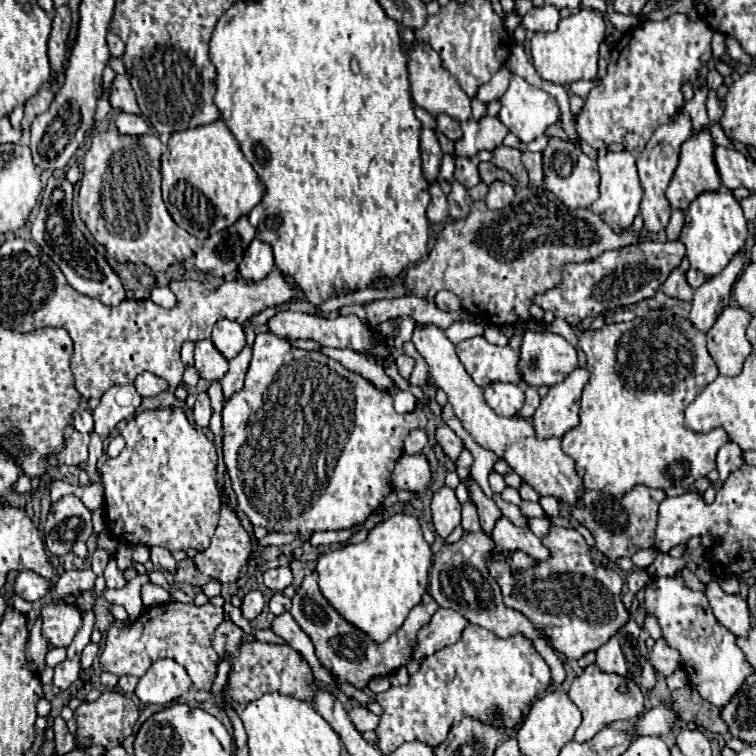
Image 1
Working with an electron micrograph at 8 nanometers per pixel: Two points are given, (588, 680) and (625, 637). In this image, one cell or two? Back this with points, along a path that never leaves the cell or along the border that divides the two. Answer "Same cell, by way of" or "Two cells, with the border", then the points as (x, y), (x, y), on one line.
Two cells, with the border (595, 663), (602, 672), (616, 673), (634, 680), (645, 694)

